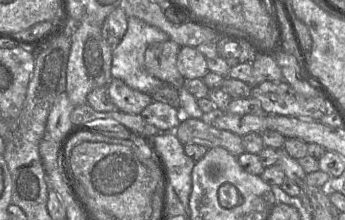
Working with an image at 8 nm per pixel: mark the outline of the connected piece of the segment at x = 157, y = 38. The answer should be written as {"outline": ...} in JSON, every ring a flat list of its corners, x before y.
{"outline":[[128,17,127,31,119,45,112,50,112,77,123,80,132,89,151,94,154,90,160,88,164,82,146,71,145,52,150,45,165,42,169,39,170,37,168,34,161,29,152,26,139,18]]}

